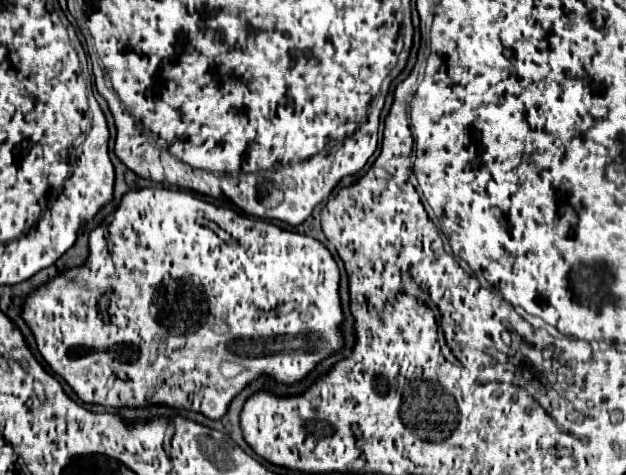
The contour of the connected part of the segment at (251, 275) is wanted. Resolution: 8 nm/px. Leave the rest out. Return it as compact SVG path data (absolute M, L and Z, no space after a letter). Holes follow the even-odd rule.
M145 188L127 192L121 198L121 204L115 214L111 214L99 228L89 234L89 258L81 268L67 270L63 276L47 282L37 292L31 292L25 306L23 318L35 334L37 348L47 364L65 378L65 382L75 390L83 402L93 402L101 406L143 406L143 404L167 404L173 408L187 408L201 412L213 420L219 420L231 402L247 382L255 380L261 372L273 376L277 382L297 382L301 380L317 362L327 358L331 352L339 350L343 338L339 334L339 324L343 320L339 304L339 268L331 252L315 238L303 236L291 230L283 230L271 222L241 216L233 208L215 206L207 200L199 200L181 190L169 188ZM221 362L235 362L241 366L241 372L233 378L225 378L219 372Z

